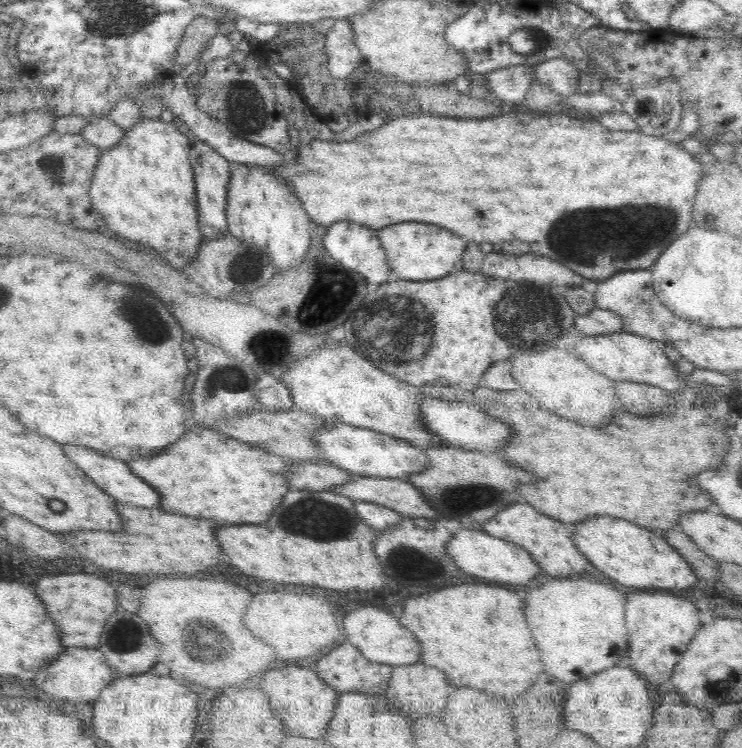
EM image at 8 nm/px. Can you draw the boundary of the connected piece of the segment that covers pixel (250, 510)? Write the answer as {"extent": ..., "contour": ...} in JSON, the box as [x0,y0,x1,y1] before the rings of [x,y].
{"extent":[126,424,290,526],"contour":[[[200,424],[196,425],[194,430],[185,432],[182,438],[179,438],[175,443],[170,444],[170,446],[167,446],[158,454],[150,457],[132,459],[132,462],[126,463],[130,466],[130,470],[132,470],[134,476],[140,476],[142,481],[154,488],[156,492],[160,492],[160,498],[162,498],[162,500],[158,501],[160,504],[156,504],[157,509],[162,508],[162,510],[166,510],[166,512],[176,512],[176,514],[180,512],[180,514],[196,516],[196,518],[210,518],[210,520],[216,520],[219,526],[263,523],[264,520],[268,518],[268,514],[272,514],[272,510],[274,510],[274,502],[276,502],[276,506],[278,506],[278,502],[281,502],[284,494],[290,491],[290,487],[286,484],[286,478],[284,478],[284,474],[282,474],[282,472],[286,470],[286,466],[289,464],[287,460],[278,455],[274,456],[274,454],[266,452],[264,449],[258,449],[258,447],[254,445],[242,443],[234,439],[228,439],[226,435],[220,435],[220,433],[212,431],[212,429],[205,429],[200,426]]]}

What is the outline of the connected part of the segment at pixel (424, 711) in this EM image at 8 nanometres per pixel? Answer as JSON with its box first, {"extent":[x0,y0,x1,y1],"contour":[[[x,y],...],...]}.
{"extent":[383,664,452,718],"contour":[[[410,664],[410,666],[393,667],[392,676],[388,684],[383,687],[383,693],[398,712],[404,716],[420,718],[438,714],[444,708],[444,702],[450,694],[452,686],[446,680],[444,672],[430,668],[426,664]]]}

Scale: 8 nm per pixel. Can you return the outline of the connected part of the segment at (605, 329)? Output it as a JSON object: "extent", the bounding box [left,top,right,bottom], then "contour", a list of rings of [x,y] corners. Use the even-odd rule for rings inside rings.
{"extent":[572,308,622,336],"contour":[[[594,308],[588,314],[578,314],[572,320],[574,329],[584,333],[585,336],[598,336],[622,332],[622,319],[620,315],[600,308]]]}

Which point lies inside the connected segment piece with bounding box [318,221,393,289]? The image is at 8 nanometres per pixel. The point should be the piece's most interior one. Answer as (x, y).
(349, 244)

